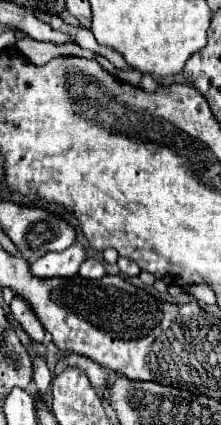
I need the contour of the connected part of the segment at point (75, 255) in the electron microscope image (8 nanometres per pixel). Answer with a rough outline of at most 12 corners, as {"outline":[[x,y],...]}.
{"outline":[[81,244],[51,252],[31,264],[41,280],[71,278],[85,260]]}

